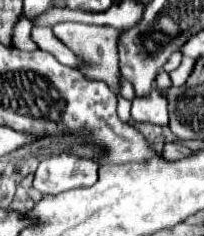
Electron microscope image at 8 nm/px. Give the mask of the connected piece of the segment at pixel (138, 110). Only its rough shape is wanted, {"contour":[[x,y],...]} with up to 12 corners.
{"contour":[[155,89],[147,98],[133,99],[136,122],[169,124],[165,97]]}

